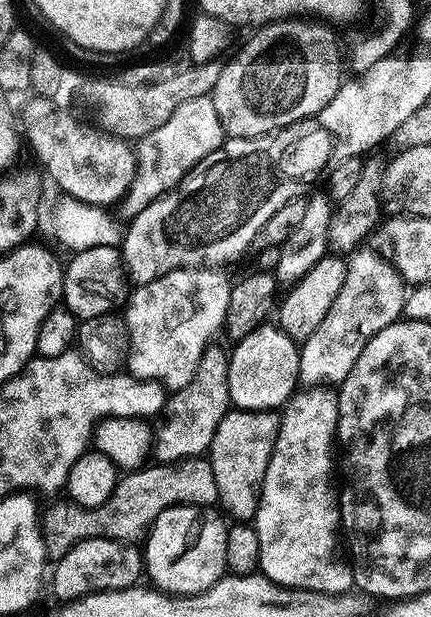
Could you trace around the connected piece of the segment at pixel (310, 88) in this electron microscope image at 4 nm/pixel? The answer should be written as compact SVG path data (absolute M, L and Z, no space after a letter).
M310 17L280 19L259 26L255 30L258 32L223 62L212 98L216 117L220 117L220 125L229 138L273 136L273 131L281 127L290 127L301 119L313 120L336 97L344 76L338 47L329 29L325 22Z

